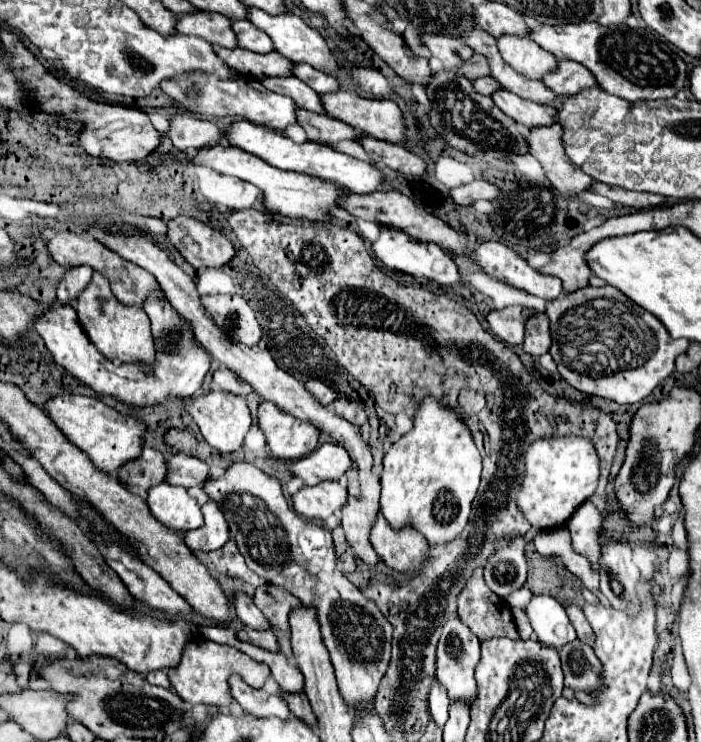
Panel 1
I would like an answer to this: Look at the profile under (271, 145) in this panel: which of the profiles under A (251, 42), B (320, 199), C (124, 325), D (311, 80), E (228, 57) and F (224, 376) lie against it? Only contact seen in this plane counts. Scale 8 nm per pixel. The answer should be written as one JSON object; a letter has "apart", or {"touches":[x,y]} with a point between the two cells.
{"A":"apart","B":{"touches":[285,169]},"C":"apart","D":"apart","E":"apart","F":"apart"}

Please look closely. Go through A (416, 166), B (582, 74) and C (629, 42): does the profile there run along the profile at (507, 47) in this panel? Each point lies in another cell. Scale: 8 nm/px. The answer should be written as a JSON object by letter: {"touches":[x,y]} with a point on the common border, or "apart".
{"A":"apart","B":{"touches":[550,70]},"C":{"touches":[542,47]}}

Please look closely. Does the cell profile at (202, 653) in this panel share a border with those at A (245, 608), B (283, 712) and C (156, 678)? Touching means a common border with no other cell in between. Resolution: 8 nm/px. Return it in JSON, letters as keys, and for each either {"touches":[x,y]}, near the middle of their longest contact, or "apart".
{"A":"apart","B":{"touches":[243,680]},"C":{"touches":[168,678]}}

